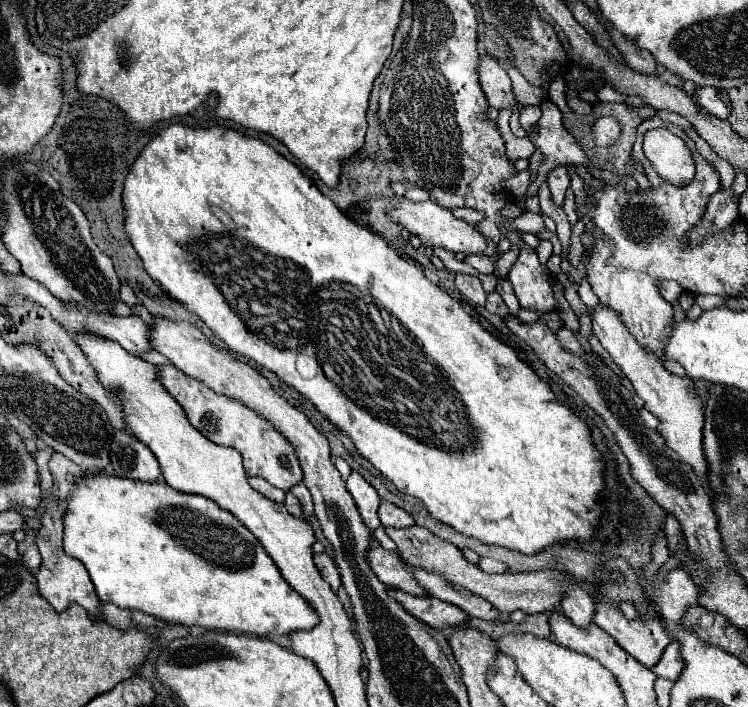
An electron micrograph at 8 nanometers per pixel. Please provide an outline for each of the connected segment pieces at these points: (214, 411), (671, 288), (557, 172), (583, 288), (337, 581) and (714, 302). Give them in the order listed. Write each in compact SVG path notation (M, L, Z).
M159 366L159 376L161 376L163 386L169 390L169 394L185 410L189 422L205 438L209 438L211 442L215 442L219 446L231 446L243 456L243 466L249 476L261 476L283 492L287 492L289 488L293 488L301 482L303 472L301 472L299 460L293 452L293 446L287 440L283 440L283 436L279 432L275 432L275 428L263 416L255 414L253 410L249 410L247 406L243 406L237 400L215 394L205 384L197 382L195 378L187 376L185 372L181 372L175 366Z
M661 282L659 288L661 288L661 294L669 300L669 303L680 296L681 286L677 282Z
M557 166L555 170L551 170L549 176L547 176L547 184L549 184L549 190L551 190L553 202L557 206L563 206L563 202L565 202L565 190L569 188L569 172L567 172L567 168Z
M581 280L579 282L579 298L585 302L585 306L587 308L595 308L595 306L599 306L599 298L595 296L595 292L591 292L591 286L587 284L587 280Z
M315 554L315 564L319 572L323 574L323 578L329 582L329 586L333 588L333 592L337 592L337 588L341 586L341 578L339 578L335 562L327 554Z
M696 295L695 302L701 307L703 311L712 310L724 304L726 298L721 298L715 295Z

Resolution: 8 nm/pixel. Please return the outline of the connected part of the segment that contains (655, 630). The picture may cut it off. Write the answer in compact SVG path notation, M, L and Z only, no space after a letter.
M597 602L595 624L609 632L625 652L647 668L653 668L659 662L663 650L671 642L671 636L659 618L645 614L641 620L627 620L617 608L603 602Z

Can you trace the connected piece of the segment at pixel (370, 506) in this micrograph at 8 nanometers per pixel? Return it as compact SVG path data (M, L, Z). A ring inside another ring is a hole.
M351 472L351 476L347 478L347 490L351 492L351 496L355 498L357 502L357 508L363 516L363 522L375 530L381 526L379 522L379 516L377 516L377 508L381 504L381 498L377 494L377 490L359 474L359 472Z

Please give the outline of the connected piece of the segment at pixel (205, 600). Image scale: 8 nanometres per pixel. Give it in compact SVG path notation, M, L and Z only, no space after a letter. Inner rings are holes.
M85 474L85 482L77 484L77 488L67 498L67 512L65 512L65 552L77 560L81 560L95 584L97 596L101 602L113 602L119 608L137 608L143 610L155 618L161 618L165 622L175 622L183 626L201 626L211 630L223 630L223 632L237 632L237 634L249 634L249 636L285 636L297 630L311 630L319 622L319 614L311 604L303 600L289 584L283 580L277 564L271 560L271 556L263 550L259 540L227 510L219 508L213 500L199 496L199 494L185 494L169 484L161 482L139 482L129 478L117 478L117 476L105 476L105 474Z

